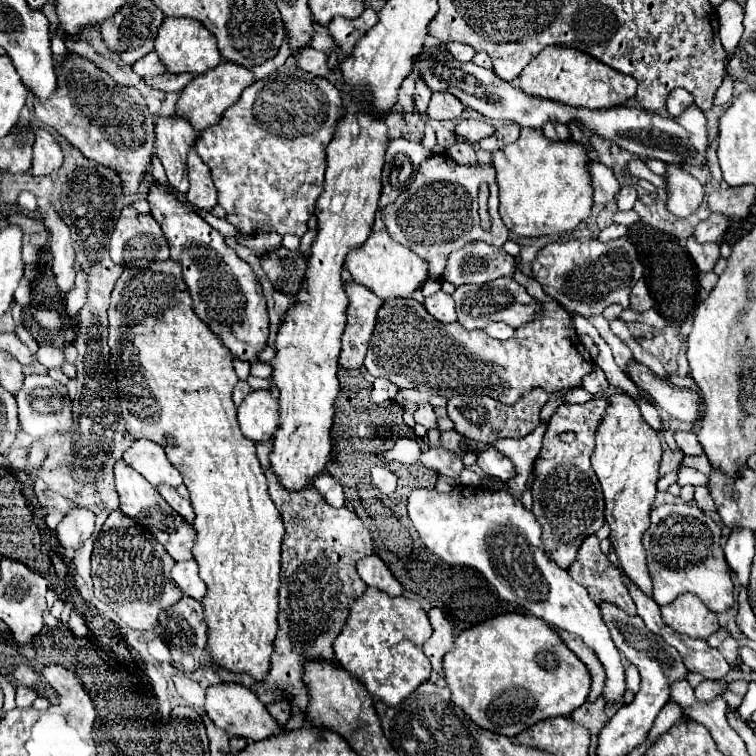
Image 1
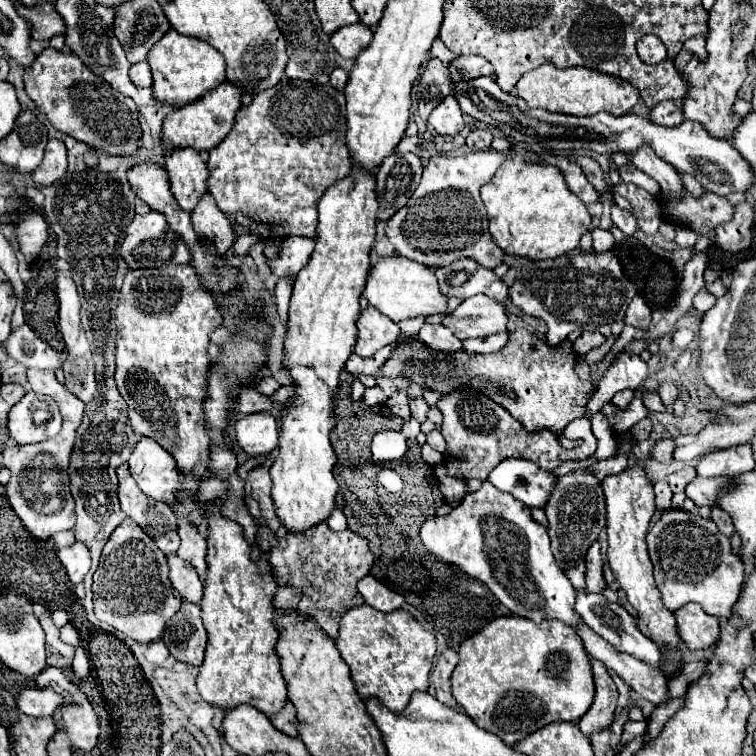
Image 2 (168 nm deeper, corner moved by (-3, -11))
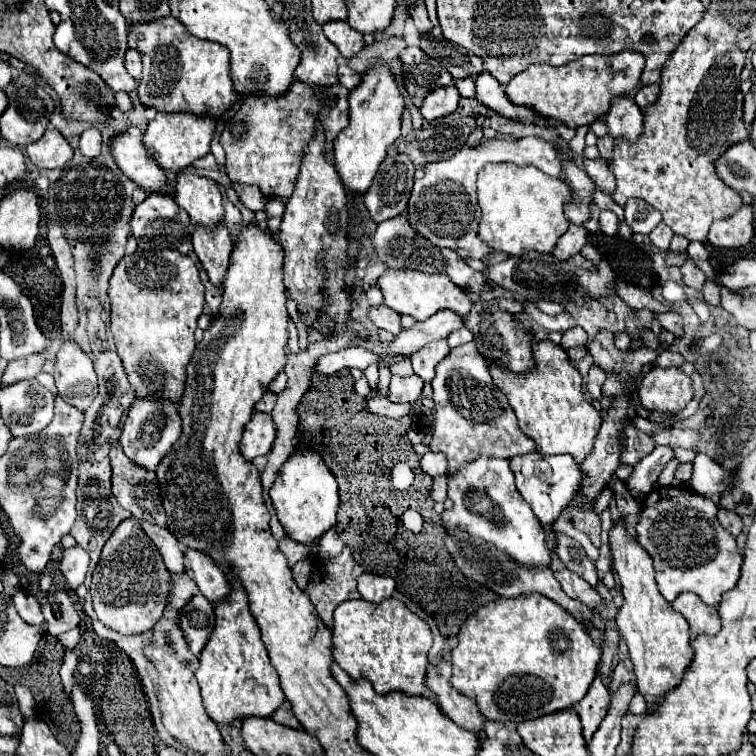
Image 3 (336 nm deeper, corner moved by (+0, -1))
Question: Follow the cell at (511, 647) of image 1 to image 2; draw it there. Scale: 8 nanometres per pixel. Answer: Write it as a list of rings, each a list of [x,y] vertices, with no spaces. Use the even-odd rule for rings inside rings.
[[[515,615],[491,621],[477,635],[461,643],[459,663],[451,673],[451,689],[455,701],[477,723],[477,727],[495,733],[507,745],[515,745],[553,721],[577,723],[589,711],[595,697],[591,663],[581,637],[561,621],[537,625]]]

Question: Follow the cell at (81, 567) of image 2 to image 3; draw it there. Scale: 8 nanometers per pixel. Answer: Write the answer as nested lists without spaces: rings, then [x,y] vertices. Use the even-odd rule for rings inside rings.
[[[78,547],[66,549],[62,555],[62,561],[60,561],[60,571],[66,577],[70,589],[78,589],[84,583],[84,577],[88,571],[86,551],[78,549]]]

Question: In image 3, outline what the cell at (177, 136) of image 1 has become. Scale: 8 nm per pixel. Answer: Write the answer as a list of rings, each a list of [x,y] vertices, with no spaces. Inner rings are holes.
[[[186,167],[176,179],[176,203],[190,215],[192,225],[216,229],[224,221],[222,193],[208,177],[192,175],[196,169]]]

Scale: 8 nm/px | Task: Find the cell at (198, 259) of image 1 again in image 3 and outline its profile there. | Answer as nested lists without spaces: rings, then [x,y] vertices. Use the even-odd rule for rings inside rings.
[[[128,127],[128,133],[124,131],[112,137],[110,151],[120,171],[140,189],[148,193],[170,193],[166,187],[166,173],[162,173],[162,169],[154,165],[150,153],[146,153],[146,147],[142,145],[142,131],[138,127]]]

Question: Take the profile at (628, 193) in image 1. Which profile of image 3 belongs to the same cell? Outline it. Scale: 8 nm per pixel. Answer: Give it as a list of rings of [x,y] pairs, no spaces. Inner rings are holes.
[[[602,211],[600,217],[598,217],[598,221],[600,221],[600,231],[604,235],[614,235],[616,233],[616,217],[612,213]]]

